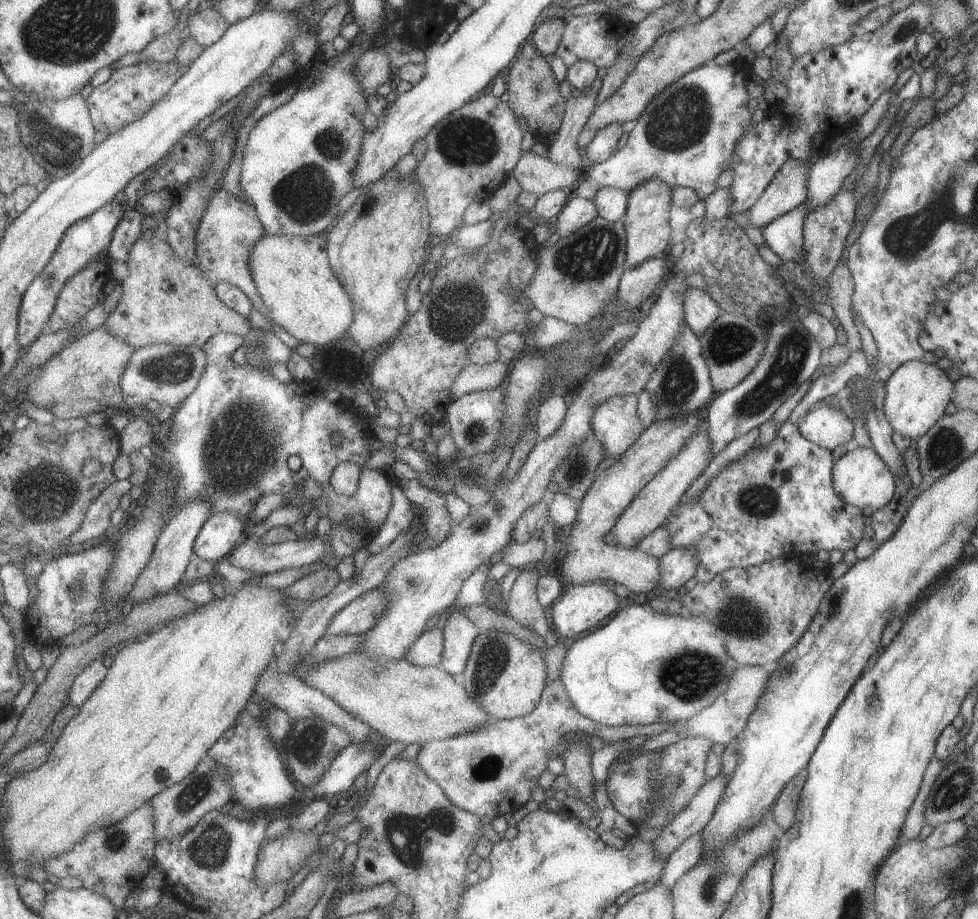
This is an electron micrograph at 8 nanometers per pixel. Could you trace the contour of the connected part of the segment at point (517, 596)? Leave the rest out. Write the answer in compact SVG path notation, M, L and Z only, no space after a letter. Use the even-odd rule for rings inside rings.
M537 566L521 568L521 574L512 589L507 607L514 620L535 631L545 640L550 632L555 631L551 614L546 612L539 595L538 583L541 576Z

